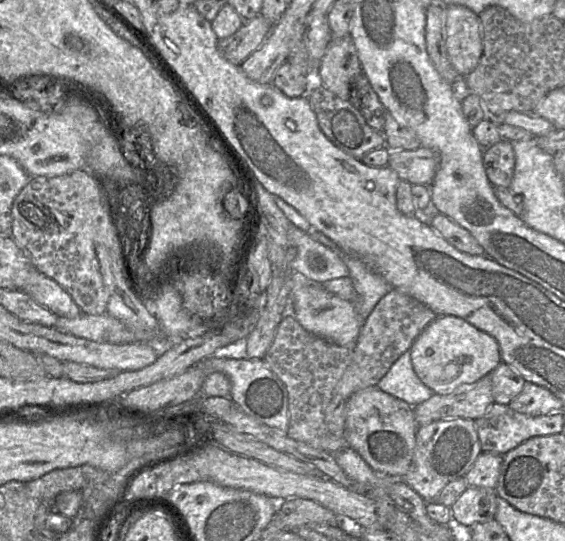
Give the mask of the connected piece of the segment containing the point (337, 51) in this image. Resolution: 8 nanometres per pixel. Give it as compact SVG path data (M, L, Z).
M351 38L332 39L317 70L326 89L343 100L349 100L354 80L363 73Z

